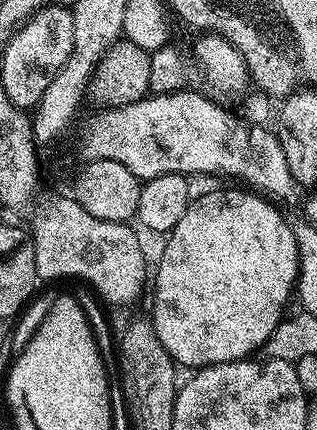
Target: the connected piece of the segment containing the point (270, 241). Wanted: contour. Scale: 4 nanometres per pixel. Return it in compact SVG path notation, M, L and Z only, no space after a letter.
M232 186L236 188L220 188L217 192L204 192L200 197L193 199L189 203L186 214L182 214L182 218L178 218L178 226L174 226L171 232L167 233L166 239L168 240L164 244L164 253L160 256L160 265L157 268L154 268L154 280L156 276L156 293L152 296L152 313L150 313L150 319L154 330L158 334L158 342L162 342L162 346L166 346L166 350L171 354L173 360L176 361L177 365L183 366L184 364L188 367L188 370L199 370L202 368L208 368L212 364L225 364L226 362L234 362L235 360L242 360L248 357L251 357L253 354L259 353L263 349L264 344L267 342L271 335L274 334L274 330L279 326L280 321L285 319L286 311L284 312L284 307L288 304L288 299L291 301L294 296L294 289L296 286L296 278L300 275L300 259L298 258L298 246L296 245L296 233L294 231L293 225L290 223L287 224L284 221L284 216L279 212L277 205L273 201L251 191L245 190L240 186Z

